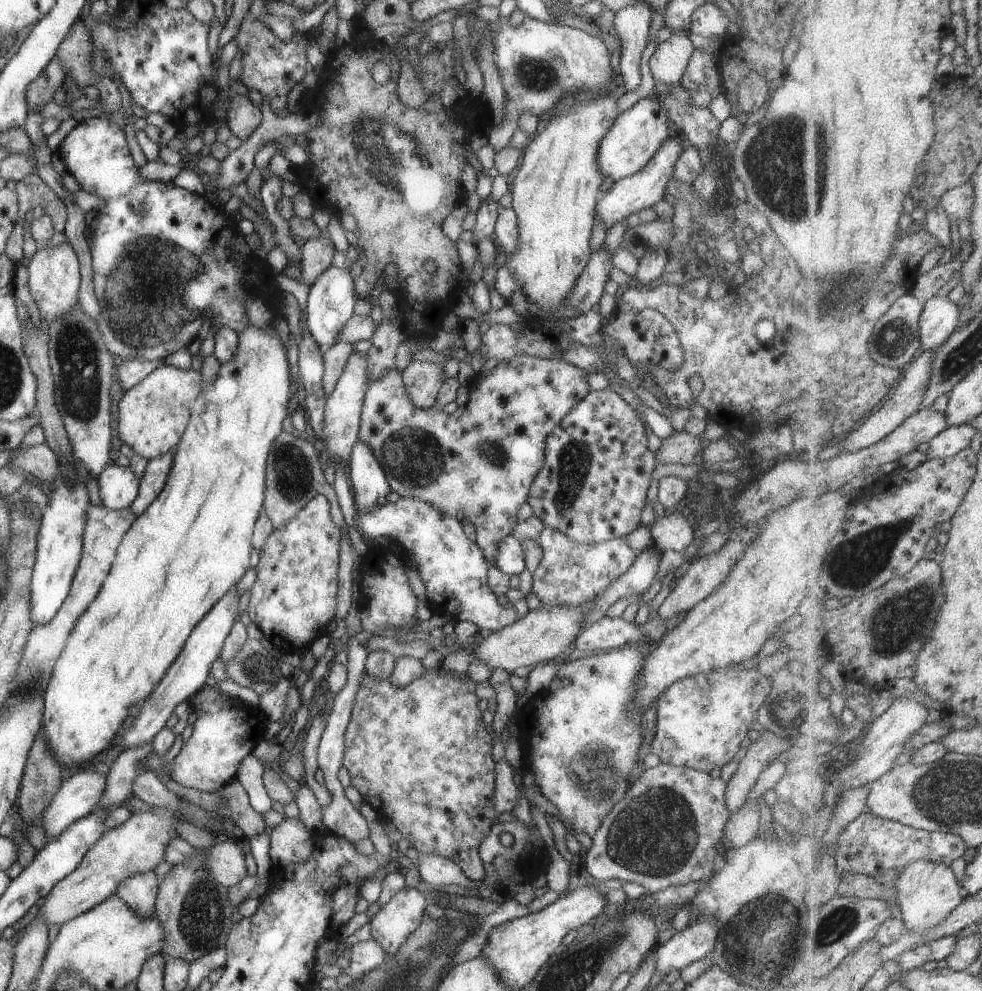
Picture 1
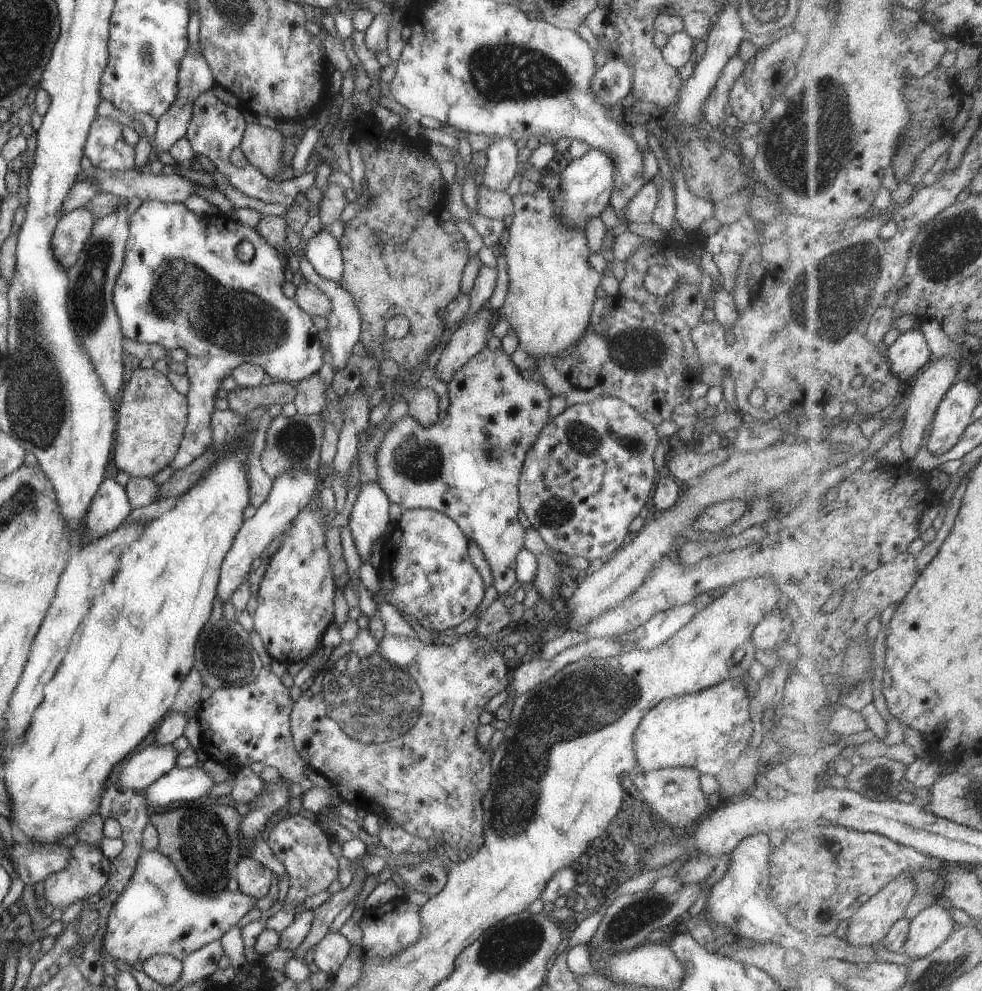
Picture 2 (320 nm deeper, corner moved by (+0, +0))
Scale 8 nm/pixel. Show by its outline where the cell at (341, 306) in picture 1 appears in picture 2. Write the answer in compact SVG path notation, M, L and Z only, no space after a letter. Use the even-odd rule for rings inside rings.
M322 229L313 234L302 250L304 258L319 276L325 280L339 282L344 267L340 244L328 230Z

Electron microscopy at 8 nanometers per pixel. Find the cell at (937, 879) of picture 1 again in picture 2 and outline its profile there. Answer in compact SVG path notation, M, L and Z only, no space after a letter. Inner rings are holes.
M936 899L931 907L925 908L911 920L904 951L915 961L932 955L953 934L953 928L955 922L949 916L947 903Z

